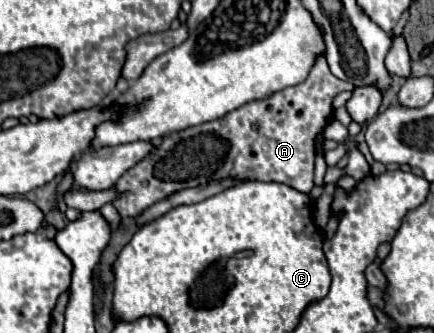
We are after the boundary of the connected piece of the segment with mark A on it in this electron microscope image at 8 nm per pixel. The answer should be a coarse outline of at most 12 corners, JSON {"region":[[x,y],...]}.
{"region":[[303,84],[169,134],[117,180],[121,216],[223,176],[311,192],[313,140],[353,88]]}

